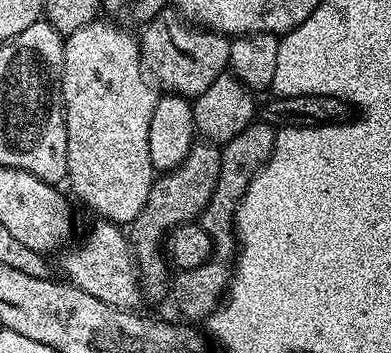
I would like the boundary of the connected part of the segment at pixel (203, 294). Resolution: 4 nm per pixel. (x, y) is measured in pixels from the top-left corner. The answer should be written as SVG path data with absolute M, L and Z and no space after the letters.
M262 119L252 121L241 135L229 139L221 149L221 175L217 175L217 187L213 187L213 195L203 208L201 224L211 240L211 254L201 267L178 270L170 278L169 294L179 308L180 318L191 323L203 323L219 308L225 294L231 288L231 277L235 274L235 258L237 256L237 238L235 236L235 212L239 209L241 199L253 183L253 179L273 155L276 126L268 125Z

